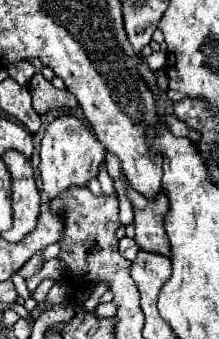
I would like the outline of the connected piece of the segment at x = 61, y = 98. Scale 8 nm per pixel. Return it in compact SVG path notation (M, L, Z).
M36 74L30 80L28 90L32 94L32 108L38 114L44 114L48 110L60 110L60 108L72 110L74 106L78 106L76 98L68 90L54 88L42 74Z

